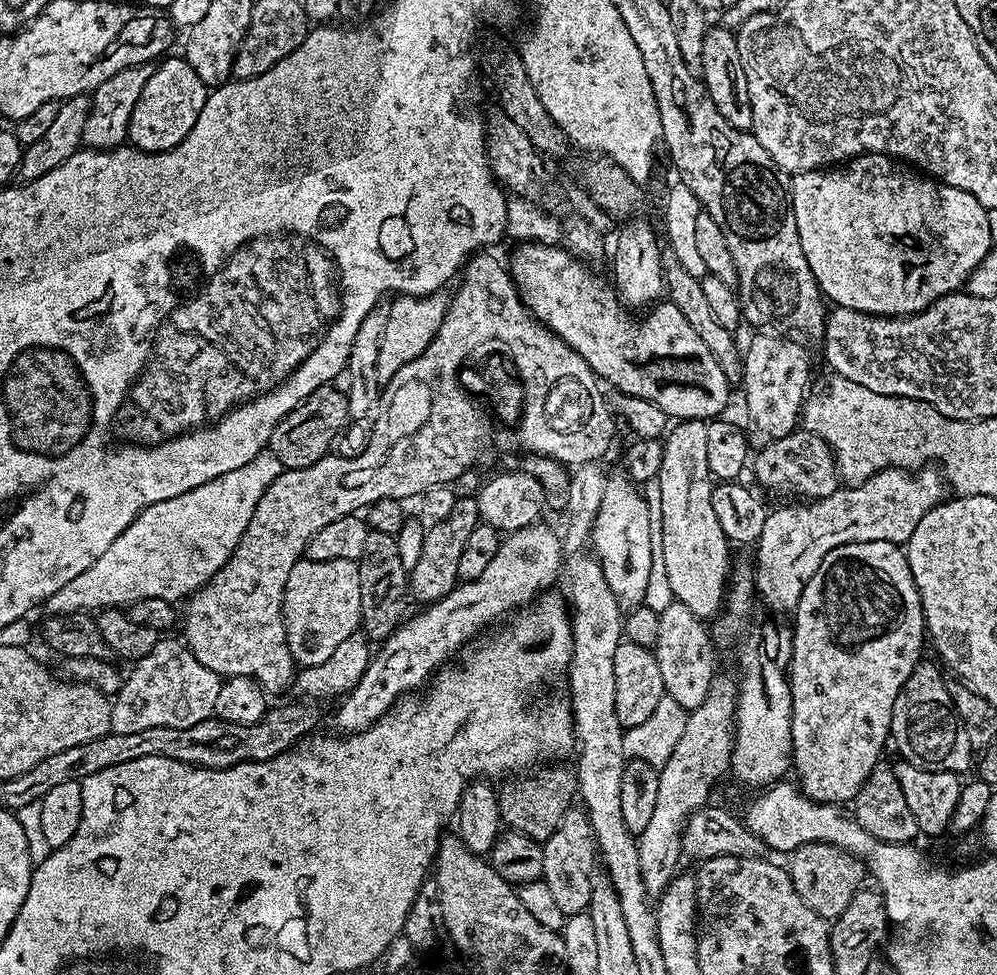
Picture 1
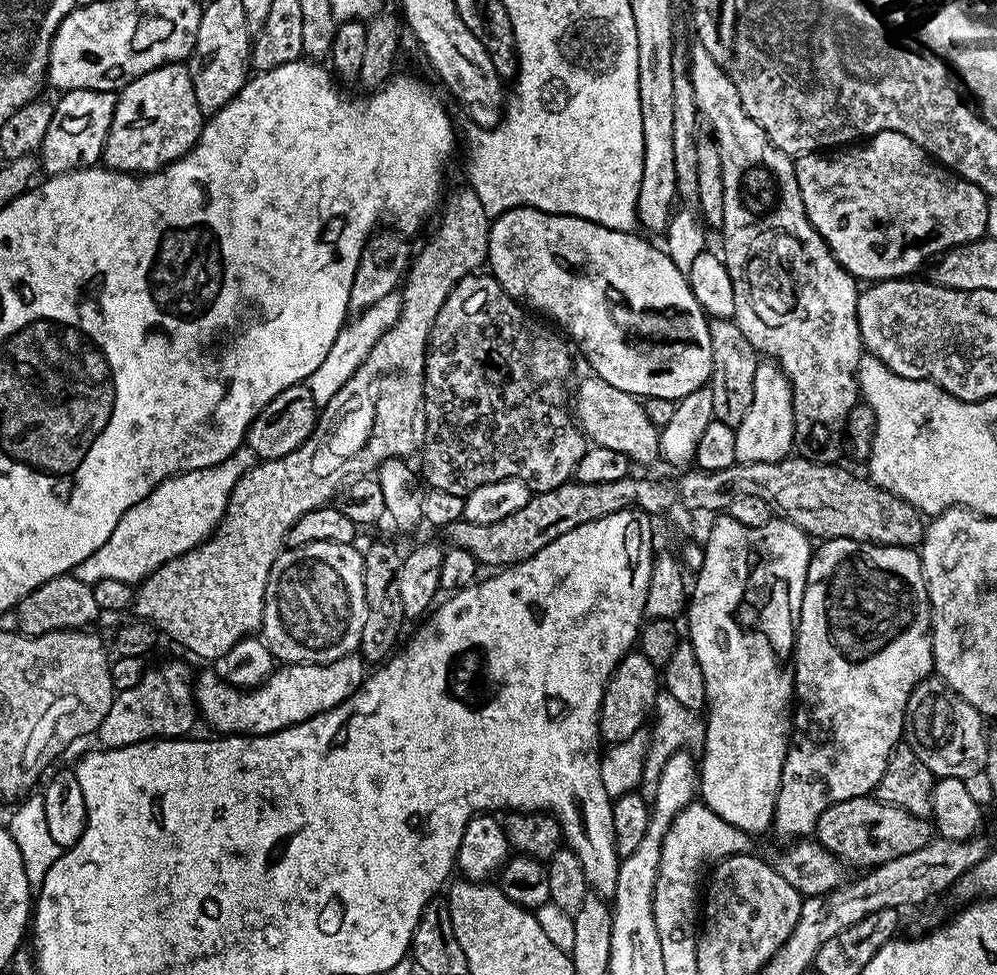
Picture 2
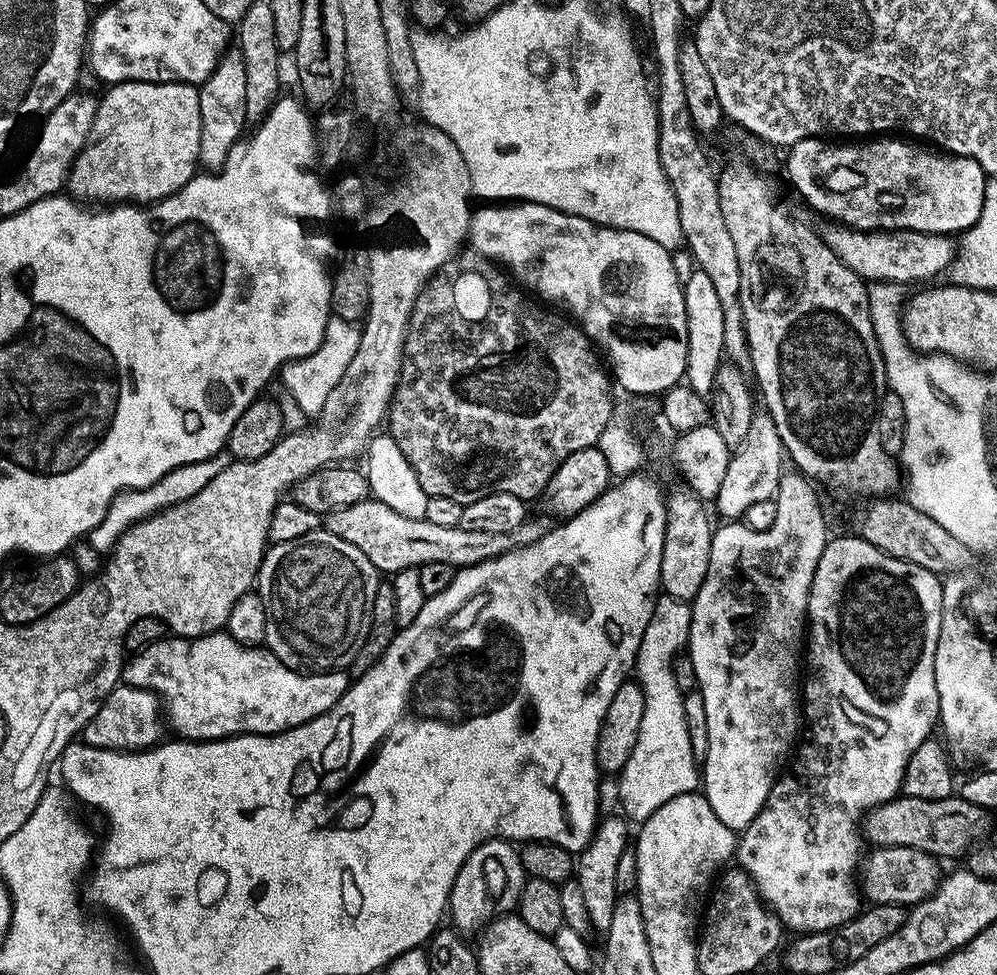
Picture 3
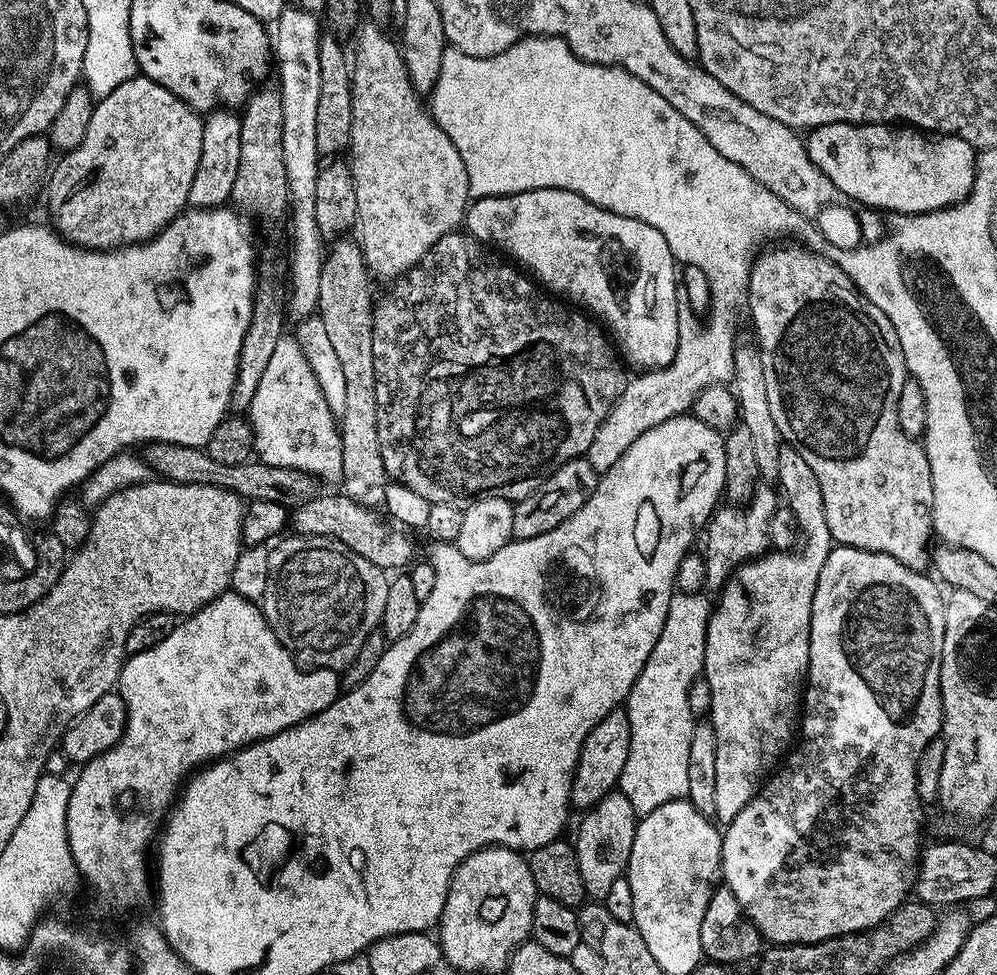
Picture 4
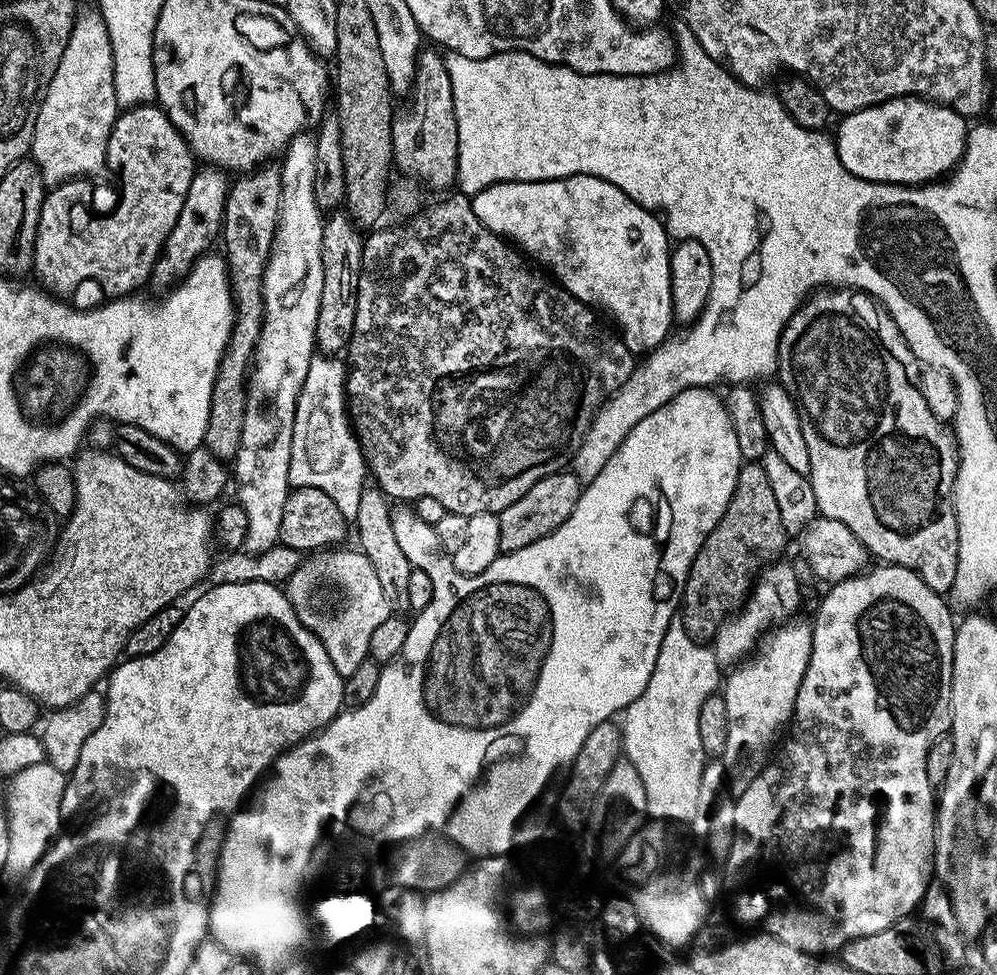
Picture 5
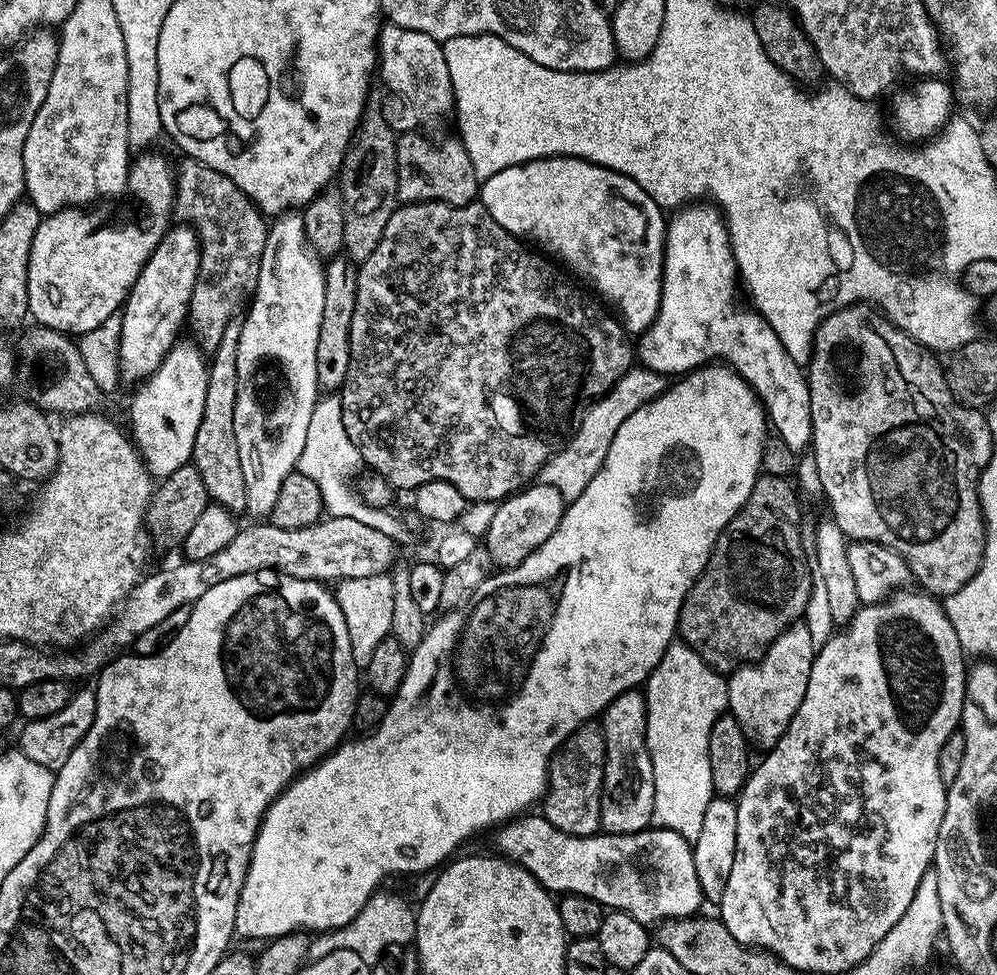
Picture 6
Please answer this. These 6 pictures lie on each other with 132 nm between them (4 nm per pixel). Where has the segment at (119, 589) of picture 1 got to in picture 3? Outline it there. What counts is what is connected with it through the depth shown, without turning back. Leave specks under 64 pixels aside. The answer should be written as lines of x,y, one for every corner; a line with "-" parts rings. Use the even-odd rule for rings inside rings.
222,451
216,456
206,458
202,462
190,462
186,466
178,466
150,486
120,492
110,502
110,506
106,510
106,518
102,518
102,522
98,522
98,526
94,526
94,530
88,533
86,537
87,542
94,550
100,553
111,553
116,546
117,538
130,525
137,524
140,520
153,516
154,513
161,512
162,509
168,508
172,504
181,504
183,500
188,500
194,494
198,494
198,490
202,490
202,486
206,486
206,482
210,482
210,478
214,478
216,475
222,474
222,470
226,470
229,462
229,453

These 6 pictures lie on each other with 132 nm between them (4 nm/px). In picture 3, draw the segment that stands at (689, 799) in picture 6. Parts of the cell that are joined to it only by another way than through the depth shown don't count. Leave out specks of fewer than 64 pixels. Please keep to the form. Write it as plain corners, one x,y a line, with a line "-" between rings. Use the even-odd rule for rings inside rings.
661,599
652,609
652,617
646,626
640,649
636,655
634,672
638,677
642,694
646,698
646,710
642,710
642,726
638,729
638,742
634,742
634,751
631,752
626,766
618,774
619,811
632,822
648,820
650,814
654,814
658,806
670,802
670,798
697,791
702,780
701,773
698,771
698,758
692,752
690,730
686,730
684,693
680,691
678,682
674,682
674,670
672,669
673,660
685,647
691,621
692,609
685,601

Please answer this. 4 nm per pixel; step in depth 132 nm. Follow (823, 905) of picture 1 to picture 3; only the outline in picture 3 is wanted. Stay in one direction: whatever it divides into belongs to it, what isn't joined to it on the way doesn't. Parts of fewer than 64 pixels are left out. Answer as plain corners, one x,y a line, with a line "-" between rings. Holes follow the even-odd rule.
900,794
896,799
871,809
863,821
862,832
863,835
865,832
873,840
871,843
876,846
910,846
919,852
927,852
933,858
956,856
973,843
972,831
975,830
980,816
981,809
963,800
959,794
941,800
927,800

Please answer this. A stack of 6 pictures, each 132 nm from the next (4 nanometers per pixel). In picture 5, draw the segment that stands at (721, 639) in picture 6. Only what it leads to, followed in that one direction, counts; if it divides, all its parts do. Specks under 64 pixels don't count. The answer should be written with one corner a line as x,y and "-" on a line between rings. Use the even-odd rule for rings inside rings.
741,463
726,514
722,514
718,526
702,542
702,550
698,550
684,583
682,619
693,638
708,642
715,637
721,621
745,603
761,565
783,553
780,551
784,548
784,539
782,514
778,514
778,501
774,499
763,463

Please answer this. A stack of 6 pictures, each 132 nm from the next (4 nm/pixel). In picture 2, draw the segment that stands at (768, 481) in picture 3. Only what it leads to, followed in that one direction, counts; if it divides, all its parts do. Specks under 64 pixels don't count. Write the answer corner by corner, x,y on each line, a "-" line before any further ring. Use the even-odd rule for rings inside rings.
761,362
754,370
754,398
746,410
746,418
735,429
734,454
737,464
764,462
770,464
789,459
791,448
794,448
796,431
794,430
792,410
792,388
784,371
775,362

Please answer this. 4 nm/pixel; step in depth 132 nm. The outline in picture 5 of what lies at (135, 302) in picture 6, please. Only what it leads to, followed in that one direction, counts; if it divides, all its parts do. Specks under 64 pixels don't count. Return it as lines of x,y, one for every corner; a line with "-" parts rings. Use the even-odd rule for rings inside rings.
215,166
197,167
190,182
190,190
186,190
186,202
182,202
182,210
178,213
178,222
174,222
174,230
170,230
164,248
152,268
153,285
157,284
164,290
179,282
192,269
198,257
205,255
215,240
217,243
224,226
224,203
229,187
230,176
225,169

